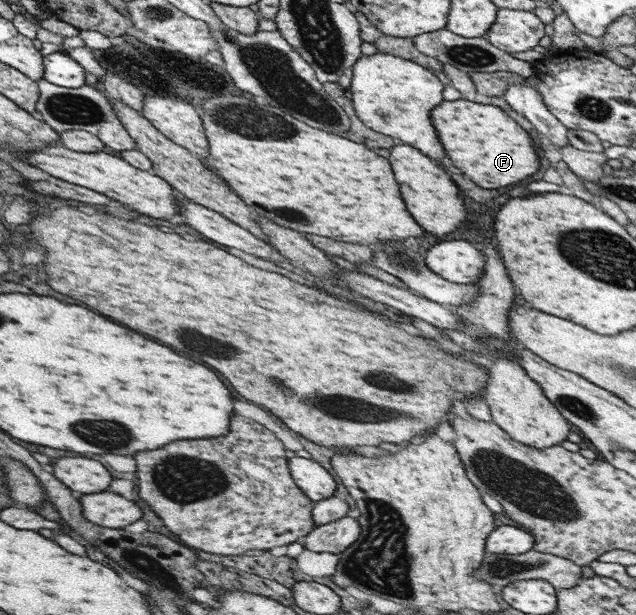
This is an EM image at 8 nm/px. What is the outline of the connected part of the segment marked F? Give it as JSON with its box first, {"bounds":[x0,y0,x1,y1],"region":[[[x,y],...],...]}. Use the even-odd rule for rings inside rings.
{"bounds":[431,99,539,188],"region":[[[467,99],[444,100],[431,112],[431,118],[447,156],[481,188],[503,188],[539,170],[533,138],[497,106],[475,104]]]}

